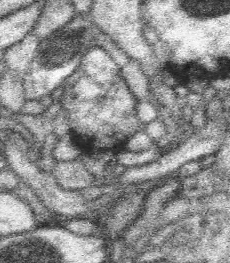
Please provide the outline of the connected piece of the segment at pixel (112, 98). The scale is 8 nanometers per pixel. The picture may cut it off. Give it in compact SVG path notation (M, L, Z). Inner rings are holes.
M93 46L85 52L77 69L64 81L63 89L64 93L60 98L62 110L67 114L67 123L83 148L82 152L107 151L112 146L112 151L116 153L118 150L124 149L126 140L139 131L140 120L137 118L136 110L140 101L136 99L125 83L119 65L113 61L111 54L107 53L103 47ZM97 87L103 87L103 89L107 87L103 97L97 97L97 91L99 91Z

